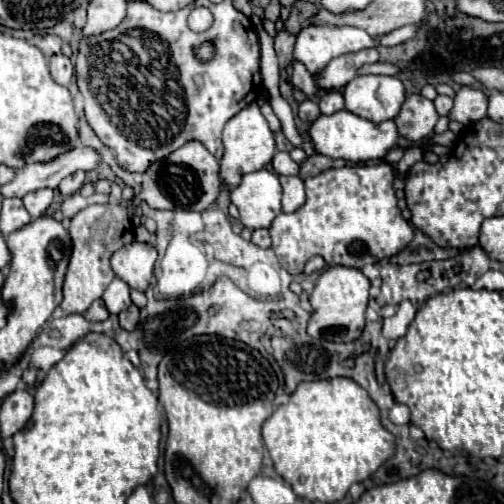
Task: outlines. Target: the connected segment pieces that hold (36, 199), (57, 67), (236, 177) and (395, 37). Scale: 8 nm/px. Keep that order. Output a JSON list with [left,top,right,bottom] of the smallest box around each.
[[22,188,52,220],[50,54,74,86],[220,102,276,190],[380,20,424,46]]

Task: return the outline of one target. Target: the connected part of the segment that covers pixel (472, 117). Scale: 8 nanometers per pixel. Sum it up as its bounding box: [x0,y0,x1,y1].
[434,86,488,134]

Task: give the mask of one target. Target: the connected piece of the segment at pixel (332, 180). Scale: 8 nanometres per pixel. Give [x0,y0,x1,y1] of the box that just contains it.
[270,162,416,276]

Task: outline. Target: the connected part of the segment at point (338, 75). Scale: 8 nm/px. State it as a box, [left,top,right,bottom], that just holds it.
[314,46,378,90]

